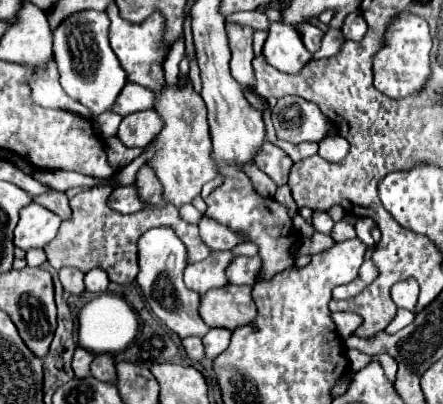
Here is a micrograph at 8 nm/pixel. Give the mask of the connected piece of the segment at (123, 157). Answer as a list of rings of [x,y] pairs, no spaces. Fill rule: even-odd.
[[[116,135],[114,137],[108,137],[106,139],[106,153],[108,153],[108,159],[110,163],[114,165],[114,169],[122,169],[126,167],[128,163],[132,163],[138,155],[142,155],[142,147],[126,147]]]

